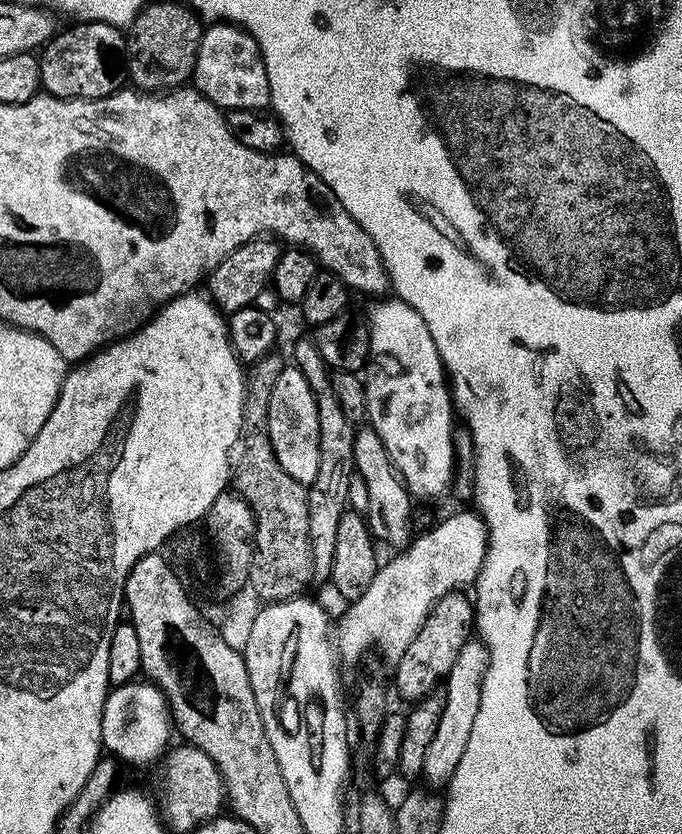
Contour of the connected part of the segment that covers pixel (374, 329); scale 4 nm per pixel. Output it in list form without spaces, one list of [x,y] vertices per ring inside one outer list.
[[[388,299],[373,303],[376,305],[372,312],[367,313],[370,356],[362,373],[368,403],[366,420],[378,438],[382,438],[382,446],[386,446],[386,454],[390,454],[409,493],[417,501],[436,500],[447,494],[452,484],[452,467],[456,464],[456,444],[452,441],[454,405],[450,381],[444,371],[444,363],[440,361],[438,346],[434,346],[434,338],[430,338],[430,330],[426,330],[426,322],[422,322],[422,314],[418,314],[418,310],[411,308],[404,300]]]

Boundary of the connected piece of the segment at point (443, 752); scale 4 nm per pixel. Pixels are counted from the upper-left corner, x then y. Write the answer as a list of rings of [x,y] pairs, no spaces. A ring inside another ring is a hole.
[[[473,638],[462,646],[462,651],[451,667],[442,689],[445,692],[445,705],[438,721],[438,730],[427,747],[423,779],[432,786],[444,786],[452,779],[454,770],[458,770],[458,762],[462,762],[462,753],[466,751],[466,742],[470,742],[470,730],[474,726],[474,718],[478,718],[478,706],[482,702],[482,681],[488,669],[488,647],[483,640]]]

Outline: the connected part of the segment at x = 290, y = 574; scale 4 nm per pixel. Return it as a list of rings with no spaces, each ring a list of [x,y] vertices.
[[[263,427],[256,428],[245,435],[242,440],[244,453],[239,453],[234,464],[234,492],[243,496],[252,508],[256,519],[255,552],[252,566],[249,570],[248,584],[250,588],[261,596],[261,601],[275,602],[277,600],[291,600],[305,591],[304,583],[312,580],[312,547],[308,541],[310,534],[310,514],[308,513],[308,489],[300,484],[286,470],[282,470],[282,462],[272,449],[272,443],[267,431]]]

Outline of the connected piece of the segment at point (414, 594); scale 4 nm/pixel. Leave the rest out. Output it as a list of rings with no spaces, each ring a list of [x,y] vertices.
[[[475,511],[456,512],[445,518],[441,524],[433,526],[429,532],[415,537],[408,547],[397,551],[393,560],[388,560],[377,567],[370,586],[347,605],[348,609],[340,616],[340,636],[338,632],[338,656],[348,664],[359,665],[365,659],[364,652],[372,647],[380,648],[380,652],[389,662],[395,662],[406,654],[406,646],[414,642],[414,634],[422,630],[428,615],[449,592],[463,589],[463,584],[471,585],[480,575],[484,567],[484,558],[488,549],[488,527],[484,519]]]

